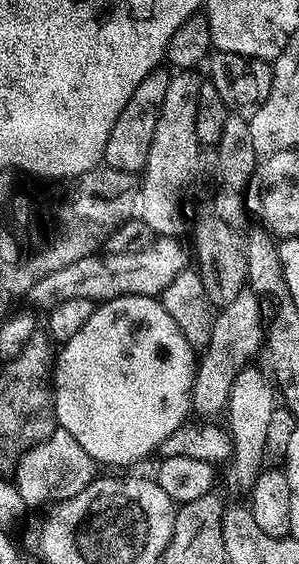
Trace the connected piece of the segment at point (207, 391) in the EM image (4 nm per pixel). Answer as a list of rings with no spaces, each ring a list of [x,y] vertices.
[[[245,290],[215,315],[210,340],[201,349],[194,373],[190,402],[193,411],[202,415],[199,417],[214,418],[217,417],[214,416],[217,412],[222,414],[227,411],[229,391],[232,390],[236,376],[253,361],[250,359],[264,344],[264,308],[262,316],[261,307],[263,308],[263,305],[259,297]]]

